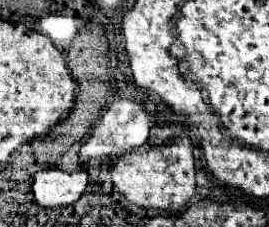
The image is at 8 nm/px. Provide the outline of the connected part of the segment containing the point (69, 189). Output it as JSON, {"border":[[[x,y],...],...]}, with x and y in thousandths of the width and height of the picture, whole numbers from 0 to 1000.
{"border":[[[227,744],[138,753],[123,806],[123,859],[145,912],[190,921],[219,903],[279,894],[323,824],[323,753],[249,762]]]}

